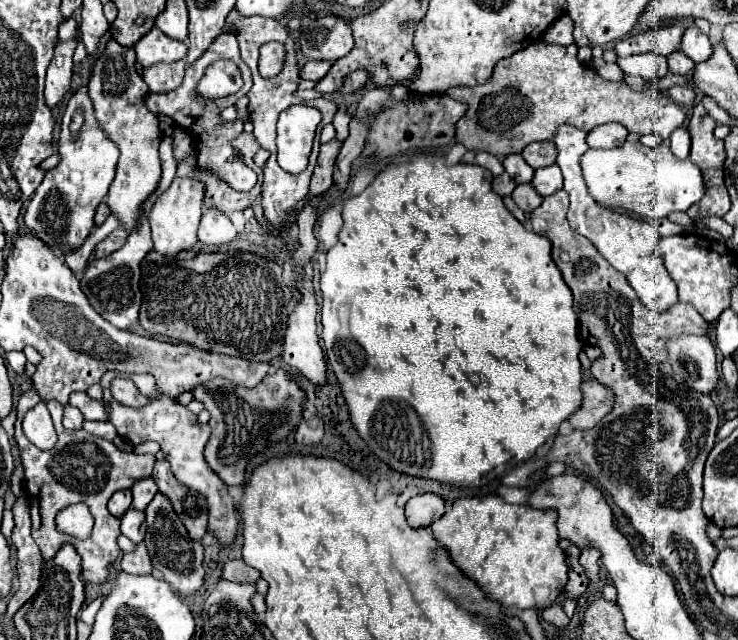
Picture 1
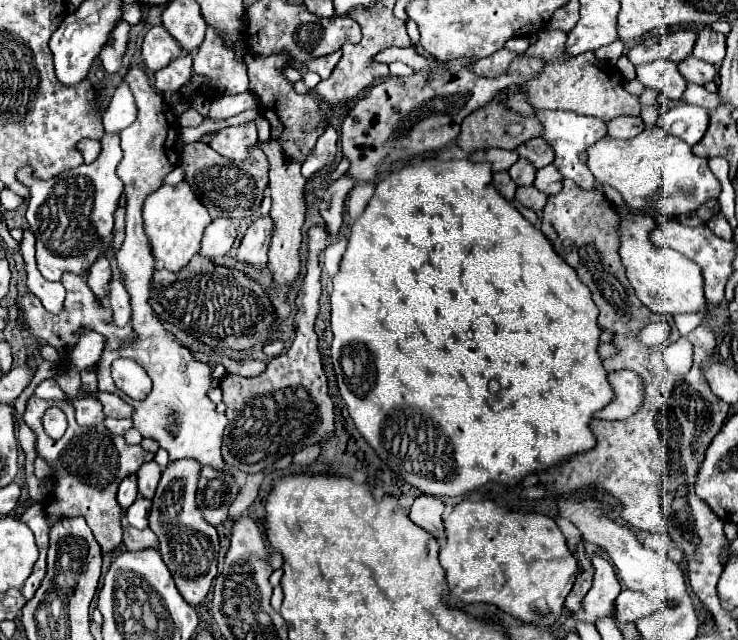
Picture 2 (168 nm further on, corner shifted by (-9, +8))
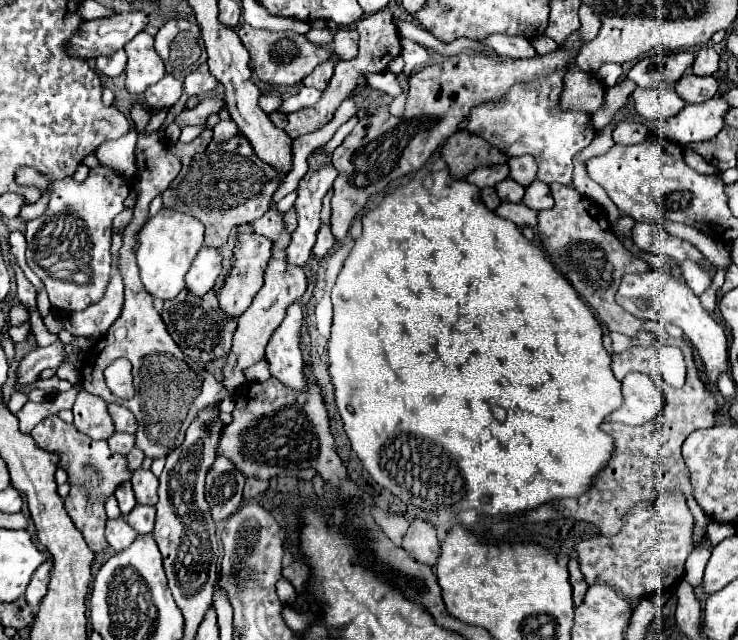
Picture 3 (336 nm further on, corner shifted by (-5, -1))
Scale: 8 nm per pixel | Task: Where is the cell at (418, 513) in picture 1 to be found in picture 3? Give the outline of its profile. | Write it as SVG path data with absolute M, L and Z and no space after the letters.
M414 518L410 522L410 528L404 536L402 548L406 554L410 554L414 560L434 566L440 556L440 542L436 538L436 528L428 520Z

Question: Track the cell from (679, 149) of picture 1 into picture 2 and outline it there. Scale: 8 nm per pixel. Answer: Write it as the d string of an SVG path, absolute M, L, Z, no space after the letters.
M678 103L660 113L656 125L674 137L680 137L688 145L696 145L710 123L710 111L690 103Z

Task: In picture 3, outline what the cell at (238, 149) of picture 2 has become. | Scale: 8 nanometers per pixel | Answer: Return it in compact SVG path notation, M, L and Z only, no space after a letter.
M218 122L216 128L214 128L214 142L220 144L220 142L228 142L230 138L238 136L238 128L234 126L234 122Z

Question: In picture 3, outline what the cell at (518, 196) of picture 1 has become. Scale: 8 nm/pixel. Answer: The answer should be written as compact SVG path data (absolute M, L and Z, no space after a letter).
M502 202L498 208L496 208L496 214L506 218L506 220L512 220L516 226L524 228L524 226L530 226L534 228L536 222L538 222L538 212L524 206L522 202Z

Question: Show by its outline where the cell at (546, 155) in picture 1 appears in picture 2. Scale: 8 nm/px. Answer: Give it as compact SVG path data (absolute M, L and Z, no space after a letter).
M534 137L530 141L526 141L522 147L516 149L518 155L526 161L530 161L536 169L546 167L554 161L554 151L550 149L550 145L546 145L546 141L542 137Z

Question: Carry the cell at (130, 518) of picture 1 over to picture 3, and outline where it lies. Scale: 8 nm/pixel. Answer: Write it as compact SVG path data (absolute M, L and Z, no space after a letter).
M136 504L134 510L126 516L126 522L138 532L138 534L150 534L154 528L154 514L156 510L152 506Z

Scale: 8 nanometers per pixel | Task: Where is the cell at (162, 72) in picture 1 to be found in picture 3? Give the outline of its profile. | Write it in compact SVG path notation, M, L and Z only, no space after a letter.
M166 74L160 82L152 84L144 92L146 106L150 110L154 110L154 112L164 108L164 106L174 106L180 100L182 90L184 90L184 80L182 78L174 78L172 74Z

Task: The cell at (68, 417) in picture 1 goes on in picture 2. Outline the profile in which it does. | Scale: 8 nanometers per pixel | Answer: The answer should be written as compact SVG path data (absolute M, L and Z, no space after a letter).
M84 397L84 399L74 399L72 401L74 409L76 409L76 421L78 425L98 425L104 421L104 413L102 413L102 403L96 397Z

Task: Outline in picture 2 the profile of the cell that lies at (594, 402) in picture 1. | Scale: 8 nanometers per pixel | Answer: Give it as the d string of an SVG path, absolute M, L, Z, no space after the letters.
M634 371L608 373L608 381L614 389L614 401L596 413L598 419L626 419L642 407L642 379Z

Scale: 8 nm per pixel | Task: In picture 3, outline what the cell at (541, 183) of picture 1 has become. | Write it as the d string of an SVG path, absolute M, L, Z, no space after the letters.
M534 180L528 188L526 188L526 194L524 194L524 200L522 200L526 206L534 208L534 210L546 210L546 208L552 208L554 206L554 198L550 194L550 186L540 182L540 180Z

